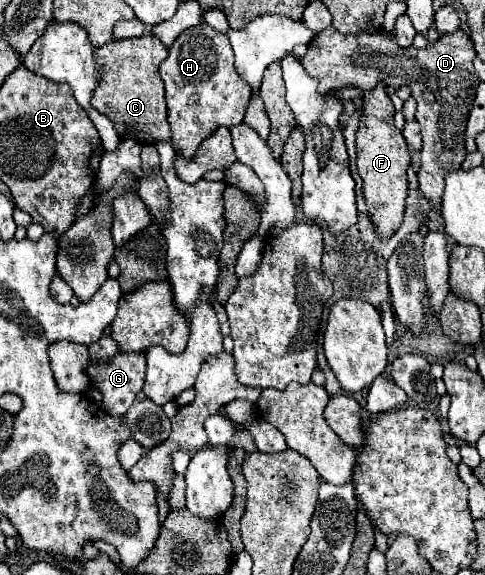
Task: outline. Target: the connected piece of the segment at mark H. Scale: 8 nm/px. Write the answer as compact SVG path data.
M205 22L185 30L171 44L169 56L161 66L161 78L169 102L167 122L171 126L171 144L185 158L191 158L197 146L219 126L235 126L243 122L251 98L251 86L233 66L229 38L213 32Z

